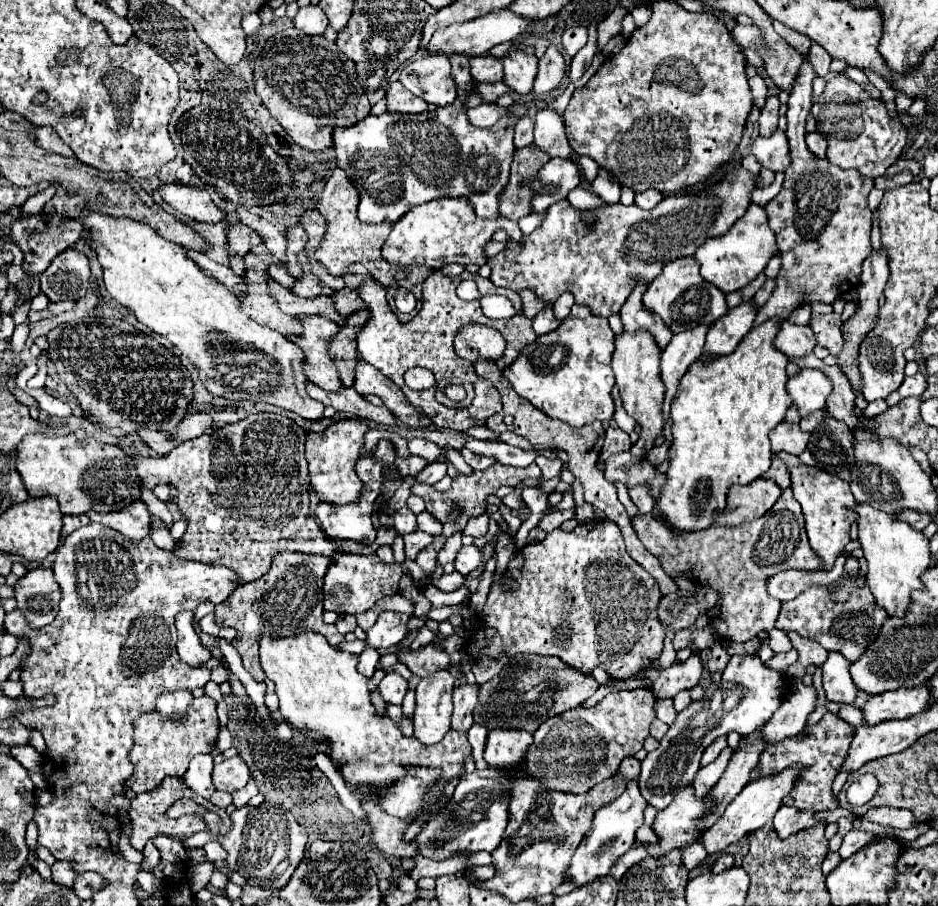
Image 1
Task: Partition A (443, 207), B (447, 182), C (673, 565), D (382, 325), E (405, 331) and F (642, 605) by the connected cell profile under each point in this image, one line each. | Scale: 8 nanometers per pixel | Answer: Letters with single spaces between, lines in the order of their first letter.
A
B
C
D E
F

